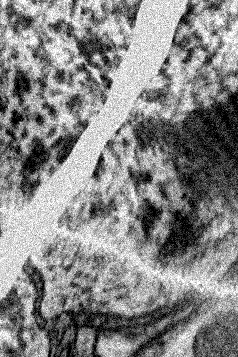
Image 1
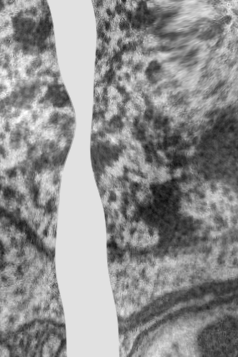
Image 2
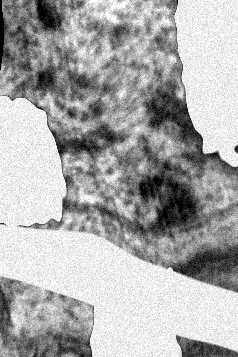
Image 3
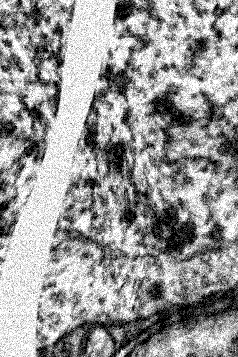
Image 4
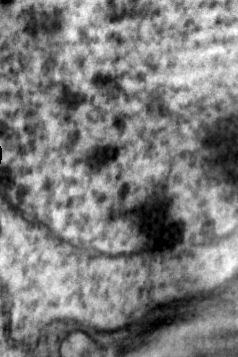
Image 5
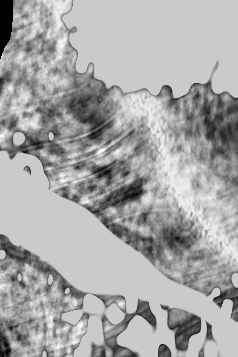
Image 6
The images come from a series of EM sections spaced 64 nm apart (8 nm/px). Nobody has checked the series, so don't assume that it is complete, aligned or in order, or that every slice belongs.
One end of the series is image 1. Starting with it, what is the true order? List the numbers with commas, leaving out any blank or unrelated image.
1, 3, 2, 5, 4, 6

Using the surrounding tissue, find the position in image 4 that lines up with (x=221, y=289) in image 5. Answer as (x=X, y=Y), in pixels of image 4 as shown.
(x=233, y=290)

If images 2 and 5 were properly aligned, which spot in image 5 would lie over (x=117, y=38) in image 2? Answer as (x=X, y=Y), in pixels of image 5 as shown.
(x=107, y=34)

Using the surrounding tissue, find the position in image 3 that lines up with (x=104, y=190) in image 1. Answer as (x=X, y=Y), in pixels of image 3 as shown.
(x=100, y=163)

